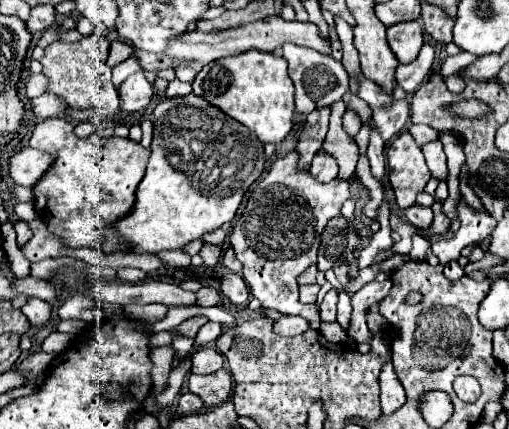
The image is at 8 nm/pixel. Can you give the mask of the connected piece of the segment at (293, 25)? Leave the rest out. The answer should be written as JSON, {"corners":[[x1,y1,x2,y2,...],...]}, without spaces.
{"corners":[[267,16,263,20,251,22,251,24,243,24,239,28,231,28,227,32,219,32,219,34,211,34,211,32,185,32,177,38,171,40,167,54,171,58,179,58,179,60,195,60,199,64,209,64,213,60,225,58,225,56,233,56,233,54,241,54,247,50,263,50,263,52,275,52,279,50,283,44,297,44,297,46,307,46,313,48,321,54,331,54,331,38,321,36,319,26,313,22,299,22,299,20,285,20,281,16]]}

